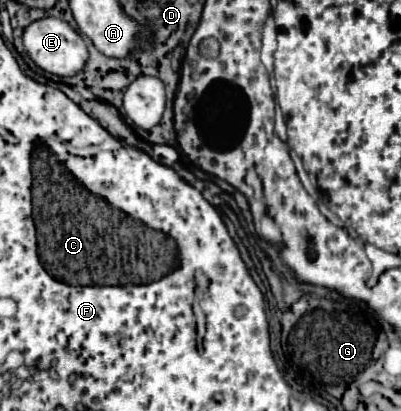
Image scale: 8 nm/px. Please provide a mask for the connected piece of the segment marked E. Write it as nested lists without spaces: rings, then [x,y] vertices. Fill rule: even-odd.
[[[43,17],[43,19],[37,19],[31,25],[27,25],[23,29],[23,47],[25,47],[27,55],[43,71],[53,73],[53,75],[61,75],[61,77],[69,77],[69,75],[79,73],[89,57],[87,45],[81,39],[81,35],[69,23],[65,23],[57,17]]]

